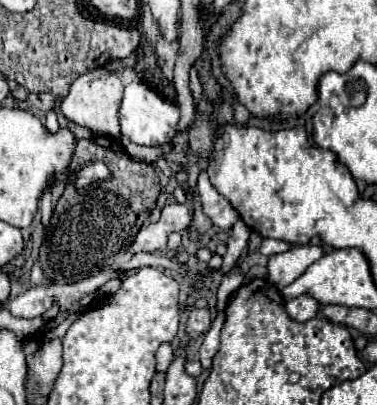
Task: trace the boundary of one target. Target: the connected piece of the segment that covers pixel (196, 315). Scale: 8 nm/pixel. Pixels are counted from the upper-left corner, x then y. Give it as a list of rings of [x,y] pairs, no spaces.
[[[193,309],[189,313],[185,333],[189,339],[197,339],[199,335],[207,333],[211,327],[211,311],[209,309]]]

